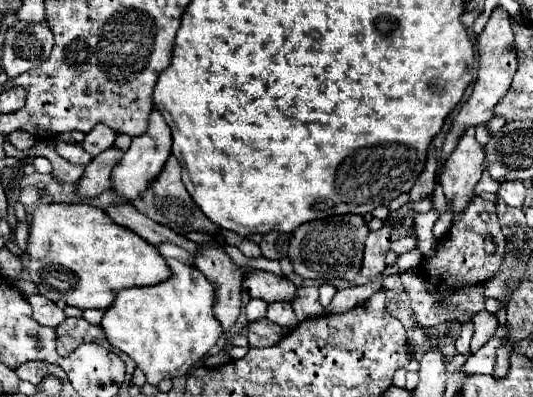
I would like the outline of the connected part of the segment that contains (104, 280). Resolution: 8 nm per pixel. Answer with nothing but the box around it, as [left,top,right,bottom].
[27,204,171,310]

